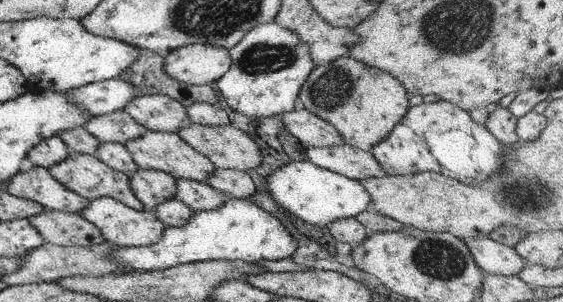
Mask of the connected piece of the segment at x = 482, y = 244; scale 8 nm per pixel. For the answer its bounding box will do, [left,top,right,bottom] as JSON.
[465,236,526,276]

